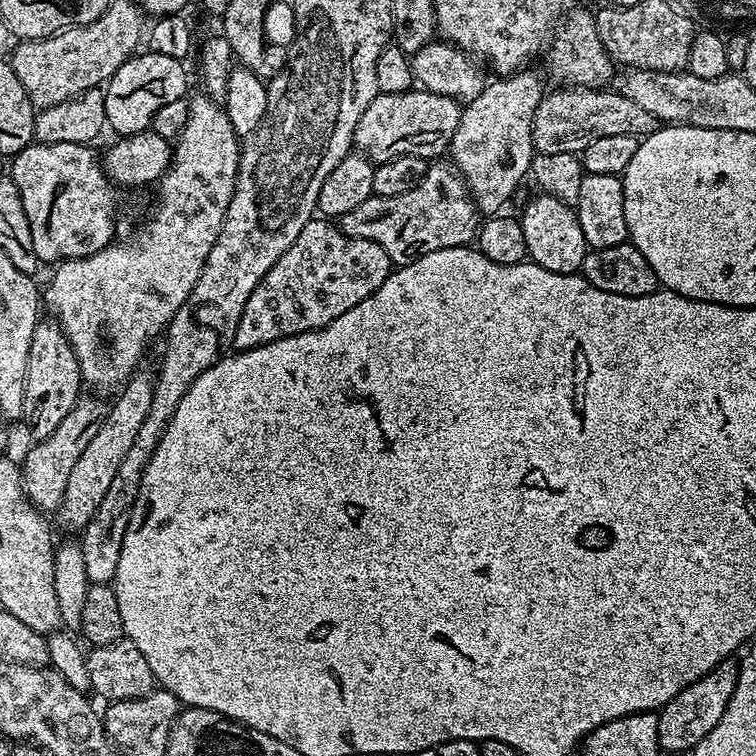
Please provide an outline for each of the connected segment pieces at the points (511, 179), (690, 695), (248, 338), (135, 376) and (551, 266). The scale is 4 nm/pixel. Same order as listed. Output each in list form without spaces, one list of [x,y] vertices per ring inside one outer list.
[[[521,70],[518,72],[513,72],[511,76],[505,76],[503,78],[493,79],[483,90],[482,94],[478,94],[478,98],[467,101],[463,105],[460,121],[458,122],[458,130],[454,130],[454,138],[450,145],[450,160],[454,165],[457,172],[460,173],[460,177],[464,179],[464,184],[468,188],[468,193],[472,195],[472,203],[476,205],[477,209],[484,214],[496,214],[501,211],[500,208],[512,195],[516,192],[516,187],[523,182],[524,176],[526,177],[531,173],[532,170],[532,157],[534,155],[534,149],[532,146],[532,113],[535,112],[536,107],[540,105],[540,99],[546,94],[546,87],[544,88],[545,77],[538,73],[532,72],[533,70]]]
[[[729,658],[718,662],[714,670],[702,674],[698,682],[690,682],[686,690],[682,690],[672,701],[658,712],[658,742],[665,753],[691,753],[692,749],[718,726],[722,714],[726,714],[726,706],[730,702],[730,694],[734,694],[734,686],[738,686],[740,665],[735,659]]]
[[[313,218],[309,224],[302,226],[302,234],[294,238],[290,250],[286,250],[286,254],[282,254],[282,258],[278,258],[278,262],[270,266],[270,270],[250,294],[238,322],[235,347],[240,350],[256,348],[259,344],[269,344],[287,336],[312,332],[326,326],[334,322],[334,318],[346,314],[346,310],[358,306],[358,302],[370,298],[370,294],[374,294],[374,290],[378,290],[378,286],[386,282],[393,268],[392,259],[388,257],[386,250],[382,250],[382,246],[366,238],[347,236],[331,219]]]
[[[137,370],[128,377],[126,383],[119,389],[116,401],[112,408],[107,409],[106,415],[100,421],[94,438],[90,438],[86,450],[74,462],[74,470],[70,470],[70,479],[66,482],[66,494],[62,496],[62,502],[58,509],[60,524],[70,531],[79,533],[94,518],[94,510],[98,510],[102,498],[106,495],[106,489],[114,474],[118,474],[118,465],[126,453],[130,451],[130,445],[134,443],[138,430],[142,430],[142,422],[146,422],[146,414],[150,414],[150,402],[154,402],[154,388],[156,376],[153,373]]]
[[[545,194],[536,197],[524,208],[524,216],[519,217],[522,234],[526,238],[527,259],[540,268],[554,274],[571,276],[584,267],[584,259],[589,252],[586,238],[582,238],[582,226],[578,226],[576,209],[565,201]]]

